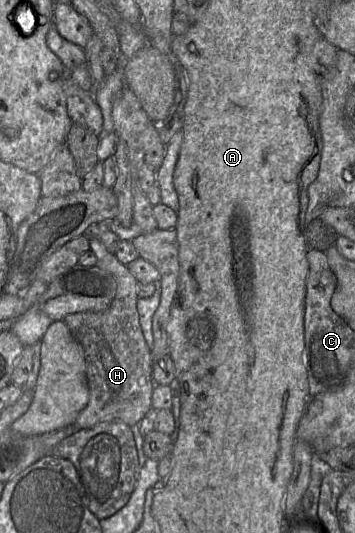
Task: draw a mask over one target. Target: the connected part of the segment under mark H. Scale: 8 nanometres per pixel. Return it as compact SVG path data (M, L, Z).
M88 237L90 250L96 256L96 266L110 273L117 284L116 295L110 306L101 312L78 312L67 315L63 322L84 351L89 400L77 416L76 430L90 429L102 422L121 421L129 427L152 412L151 396L155 383L152 379L152 351L148 347L137 312L138 282L127 266L118 261L97 237Z

